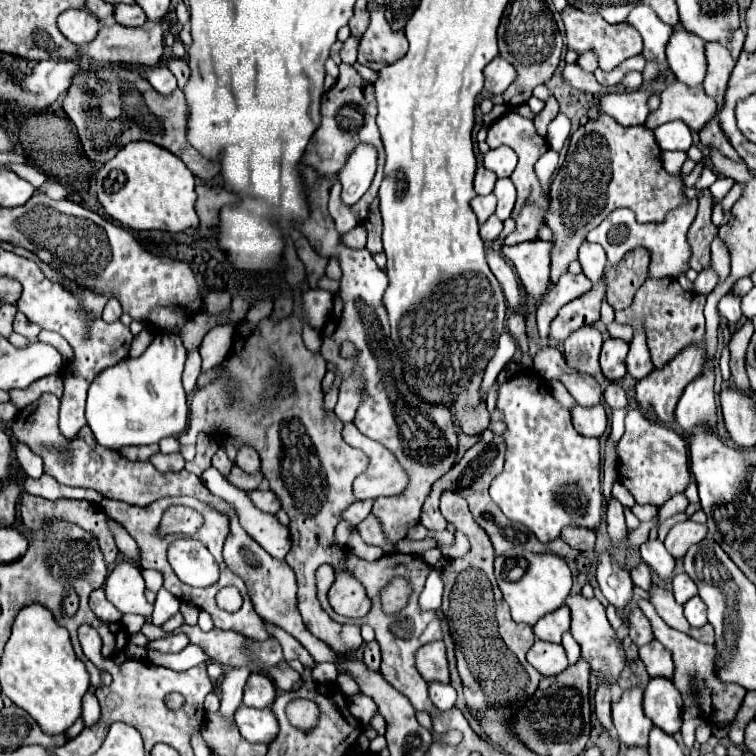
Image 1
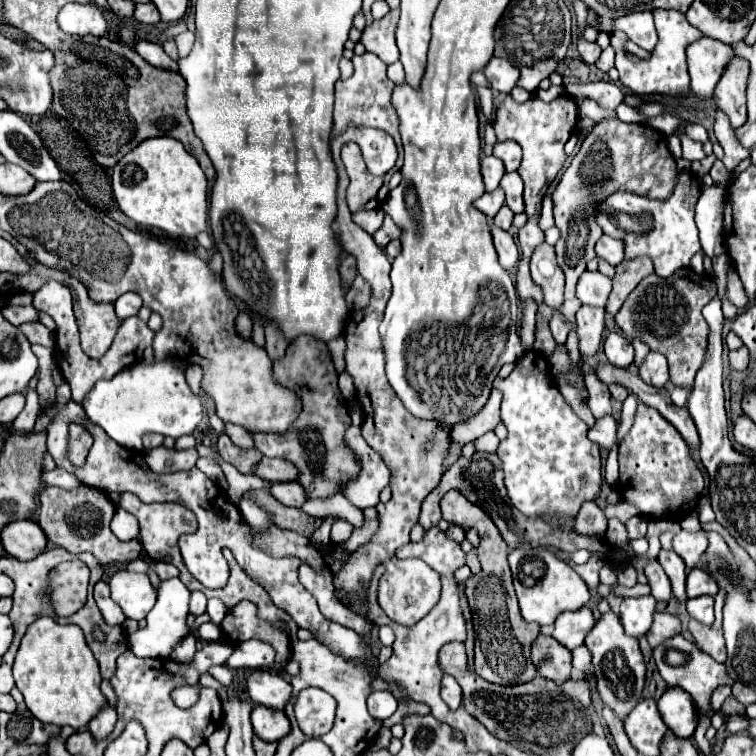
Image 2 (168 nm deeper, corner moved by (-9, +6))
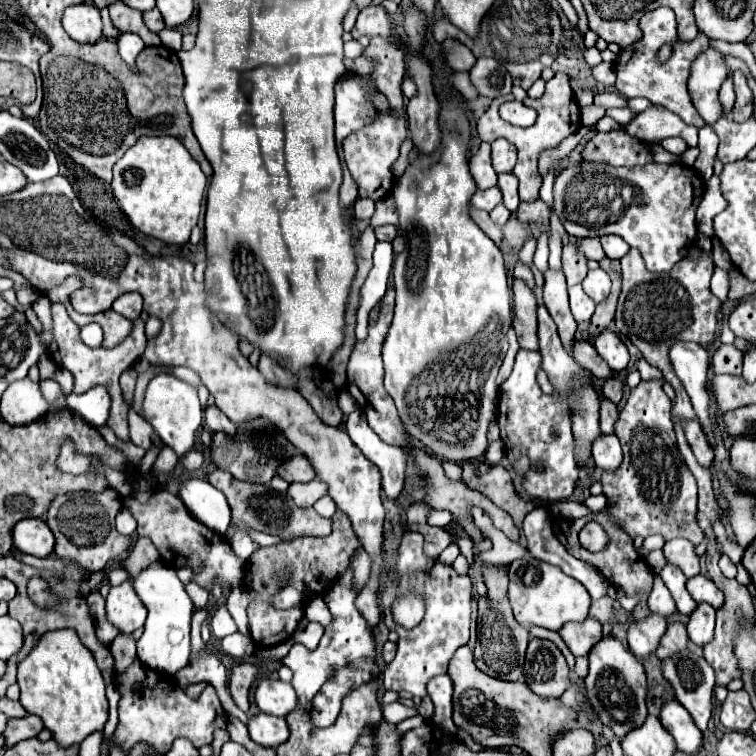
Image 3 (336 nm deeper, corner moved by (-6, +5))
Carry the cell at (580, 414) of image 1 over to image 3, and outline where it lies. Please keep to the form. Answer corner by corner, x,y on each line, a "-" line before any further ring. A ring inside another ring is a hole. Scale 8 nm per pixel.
600,433
592,443
592,457
600,469
616,469
622,463
622,447
616,435

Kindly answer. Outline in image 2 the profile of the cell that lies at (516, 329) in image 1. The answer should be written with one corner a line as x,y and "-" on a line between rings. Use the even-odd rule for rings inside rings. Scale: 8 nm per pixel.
561,94
551,102
543,102
541,98
531,98
519,104
515,102
511,96
507,96
495,110
495,116
491,120
491,126
497,134
497,140
515,140
521,148
523,148
523,162
519,166
519,176
525,182
525,214
529,216
527,224
519,230
519,248
521,248
521,258
517,264
517,274
515,274
515,286
519,292
521,300
533,298
537,304
543,302
543,292
539,290
539,286
531,280
529,274
529,260
531,254
535,250
535,246
539,246
545,236
541,232
539,224
539,216
541,216
541,200
549,188
549,184
555,180
557,172
563,168
565,162
565,152
563,146
565,142
571,138
573,130
577,128
579,122
579,110
577,110
577,102
575,98
571,98
569,94

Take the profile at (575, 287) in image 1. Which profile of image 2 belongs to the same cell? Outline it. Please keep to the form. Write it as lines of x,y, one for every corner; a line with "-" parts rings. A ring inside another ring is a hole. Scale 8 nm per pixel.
583,272
583,276
579,278
577,284
577,298
583,300
583,304
591,304
591,306
605,306
607,296
611,292
611,280
597,272

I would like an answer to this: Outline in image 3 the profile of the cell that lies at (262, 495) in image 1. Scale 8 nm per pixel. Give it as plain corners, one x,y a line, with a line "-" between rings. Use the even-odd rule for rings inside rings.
312,479
308,483
290,483
288,487
288,497
298,505
298,507
312,507
320,497
326,495
324,483
318,479

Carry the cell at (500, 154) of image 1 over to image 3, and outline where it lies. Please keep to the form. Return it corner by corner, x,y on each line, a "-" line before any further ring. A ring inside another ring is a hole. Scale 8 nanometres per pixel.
496,139
492,143
492,165
496,173
510,173
516,165
516,147
506,139

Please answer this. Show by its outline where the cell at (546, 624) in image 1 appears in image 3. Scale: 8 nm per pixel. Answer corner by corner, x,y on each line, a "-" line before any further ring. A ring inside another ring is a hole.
588,617
580,623
564,623
564,627
558,631
572,655
588,655
590,649
598,639
602,639
602,625
598,619

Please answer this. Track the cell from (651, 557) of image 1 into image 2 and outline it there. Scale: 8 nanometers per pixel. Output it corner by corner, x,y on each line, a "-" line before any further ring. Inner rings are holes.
661,550
659,554
659,564
663,566
665,574
669,576
671,580
671,586
673,586
673,596
681,602
687,600
687,594
685,594
685,576
687,576
687,566
685,562
673,552
673,550

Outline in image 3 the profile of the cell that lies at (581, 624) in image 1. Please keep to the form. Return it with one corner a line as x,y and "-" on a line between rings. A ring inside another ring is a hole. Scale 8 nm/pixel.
602,637
590,651
590,673
586,681
586,697
600,721
618,737
636,729
646,719
646,675
636,655
616,637

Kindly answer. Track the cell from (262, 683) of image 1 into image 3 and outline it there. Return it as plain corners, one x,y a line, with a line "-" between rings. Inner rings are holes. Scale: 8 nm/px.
262,679
256,685
254,701
262,713
286,717
296,707
296,691
280,679

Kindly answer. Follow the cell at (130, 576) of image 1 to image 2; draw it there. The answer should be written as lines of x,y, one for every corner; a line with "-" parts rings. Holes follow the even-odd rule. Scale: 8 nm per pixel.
119,570
109,578
111,598
121,606
123,614
131,620
143,620
155,606
155,588
147,574

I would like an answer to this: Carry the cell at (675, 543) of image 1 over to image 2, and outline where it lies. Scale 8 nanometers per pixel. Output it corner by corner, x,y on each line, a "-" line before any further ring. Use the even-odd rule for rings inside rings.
681,530
675,538
673,538
673,550
683,558
683,562
687,564
687,568
695,568
697,562
701,560
703,552
707,550
707,536
703,532
699,534
691,534

